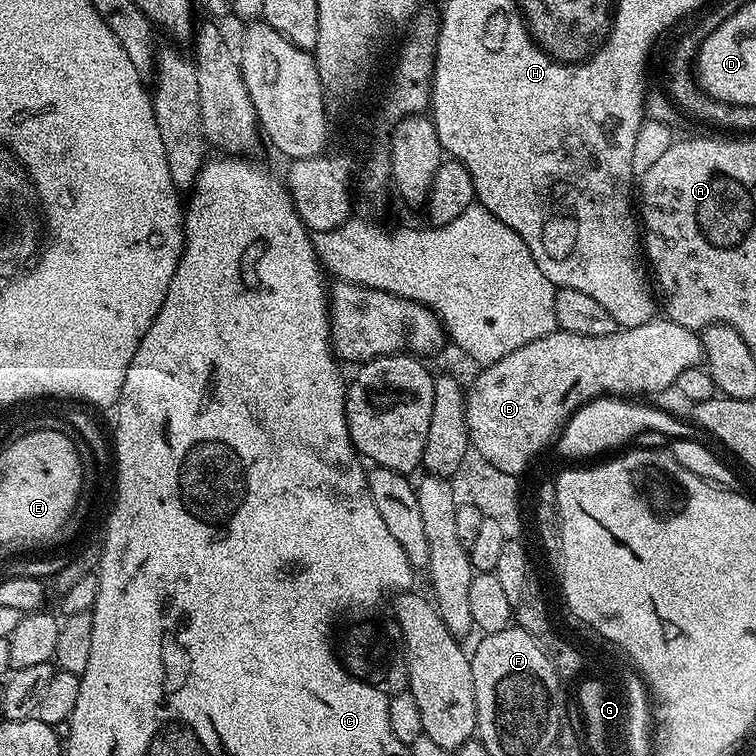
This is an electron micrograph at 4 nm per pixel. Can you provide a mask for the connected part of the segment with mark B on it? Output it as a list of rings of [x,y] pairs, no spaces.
[[[653,318],[650,322],[646,322],[642,326],[634,326],[633,328],[620,328],[614,334],[606,334],[598,338],[586,338],[582,334],[570,334],[569,332],[555,331],[549,336],[538,338],[534,342],[526,342],[526,346],[518,346],[518,350],[514,350],[514,354],[506,354],[506,358],[502,358],[498,362],[487,365],[483,369],[484,372],[476,381],[473,382],[472,388],[467,389],[464,405],[466,406],[466,418],[468,419],[468,438],[471,447],[478,454],[482,454],[482,458],[489,460],[494,466],[498,466],[498,470],[509,472],[511,476],[519,477],[520,472],[524,472],[528,468],[528,463],[547,446],[557,439],[558,433],[567,423],[581,404],[585,404],[596,397],[603,397],[607,394],[609,397],[621,398],[650,398],[655,392],[664,392],[667,388],[671,389],[675,385],[678,374],[682,374],[691,368],[698,368],[704,364],[704,347],[697,333],[691,332],[686,326],[678,326],[678,322],[667,318]]]

